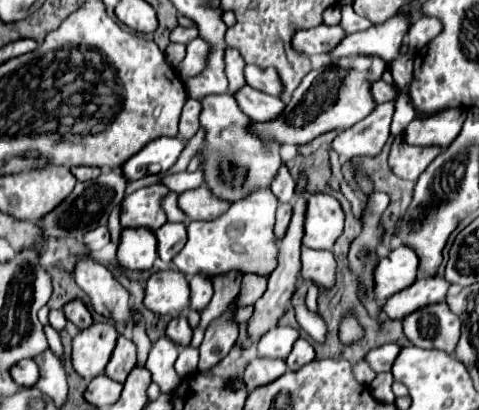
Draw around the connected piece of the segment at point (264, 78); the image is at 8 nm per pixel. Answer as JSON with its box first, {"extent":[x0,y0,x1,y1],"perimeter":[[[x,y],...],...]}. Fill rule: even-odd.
{"extent":[245,65,281,95],"perimeter":[[[245,65],[245,81],[249,87],[267,93],[267,95],[279,95],[281,93],[281,81],[277,81],[275,69],[263,69],[257,65]]]}

